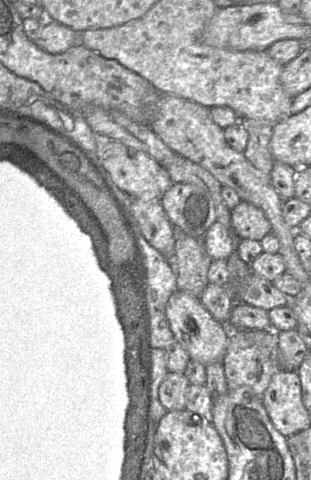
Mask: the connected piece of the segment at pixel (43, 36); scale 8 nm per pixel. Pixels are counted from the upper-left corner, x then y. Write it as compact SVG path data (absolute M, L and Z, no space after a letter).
M53 22L43 24L34 43L50 54L62 54L77 45L79 41L80 33L63 24Z

